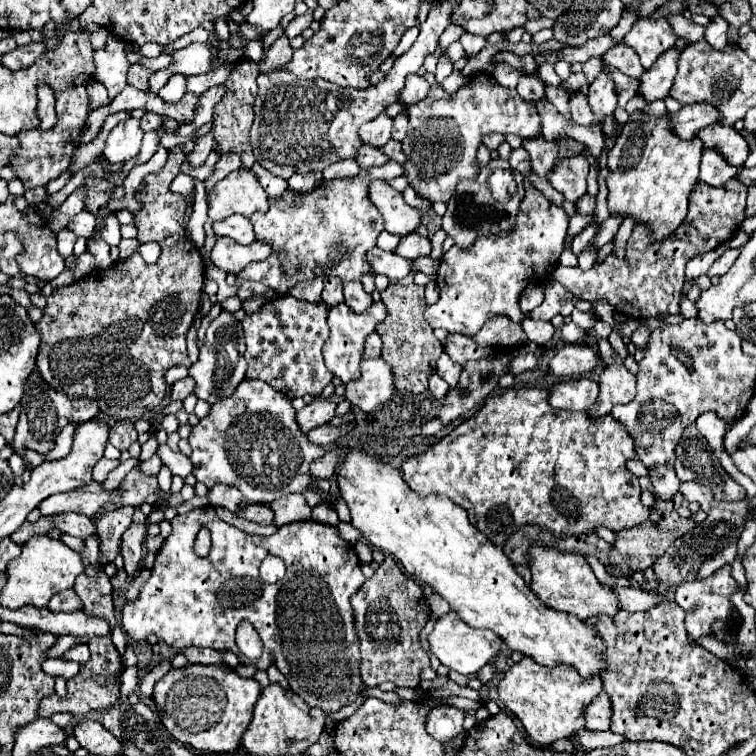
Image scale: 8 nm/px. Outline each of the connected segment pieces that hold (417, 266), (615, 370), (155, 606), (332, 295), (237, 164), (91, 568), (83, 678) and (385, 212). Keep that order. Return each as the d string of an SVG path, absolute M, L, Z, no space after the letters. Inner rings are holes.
M423 256L423 258L413 260L413 272L414 270L425 272L425 274L431 276L431 278L435 278L437 266L439 266L439 260L435 260L435 258L431 258L431 256Z
M599 340L599 354L605 362L605 368L599 378L599 398L589 408L589 416L605 416L611 412L615 404L627 404L635 398L635 376L625 368L625 364L617 358L609 340Z
M211 506L193 510L185 516L175 516L171 520L171 526L173 532L157 552L151 578L143 586L139 598L135 602L127 602L123 608L121 626L133 642L141 642L149 634L157 634L159 640L173 646L175 650L183 646L199 646L219 652L235 652L235 628L241 620L249 620L259 632L265 650L273 656L273 664L281 674L285 674L291 688L303 700L333 700L333 694L327 690L329 684L343 684L345 704L349 704L357 696L361 688L359 646L349 596L361 588L365 576L361 572L361 562L353 546L339 536L339 530L335 526L315 520L301 520L279 528L271 536L251 536L231 524L225 524L221 518L217 518ZM201 526L207 526L211 532L211 552L203 558L193 550L193 542ZM269 554L283 558L287 566L285 578L275 584L267 584L259 578L259 564ZM331 668L353 668L355 672L335 674L335 670Z
M327 276L325 278L325 288L323 288L323 302L327 306L335 306L343 302L343 280L337 276Z
M223 154L223 156L219 156L219 162L215 164L215 170L213 170L213 176L211 178L207 178L203 184L205 184L205 190L207 190L207 194L215 188L215 182L219 182L219 180L223 180L223 178L227 178L233 170L239 170L243 164L241 164L241 156L239 154Z
M87 538L85 550L81 552L81 558L85 560L85 574L77 578L75 586L79 596L83 598L83 612L87 616L99 616L109 620L113 629L117 625L117 617L113 604L112 586L109 584L107 574L99 566L99 540Z
M93 636L89 640L89 650L91 650L91 660L83 664L81 672L75 678L67 680L67 696L59 698L53 694L53 698L45 698L45 702L41 702L39 716L51 718L55 712L71 712L75 714L75 718L81 718L91 710L109 710L111 706L121 702L117 686L117 676L121 672L121 658L111 642L111 636Z
M373 182L369 186L369 198L381 212L387 232L407 236L421 226L421 210L409 206L403 200L403 194L393 190L389 182Z

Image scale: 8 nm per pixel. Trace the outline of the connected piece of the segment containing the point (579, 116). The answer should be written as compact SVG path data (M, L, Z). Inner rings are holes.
M577 92L575 96L571 96L571 116L573 116L573 122L581 124L581 126L591 126L591 122L595 120L595 114L593 114L585 94Z

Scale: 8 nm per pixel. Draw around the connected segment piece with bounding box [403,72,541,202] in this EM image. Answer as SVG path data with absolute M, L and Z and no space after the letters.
M481 72L477 76L469 76L467 84L461 86L449 98L423 100L423 102L411 104L407 108L407 116L411 122L409 122L409 134L403 140L403 152L407 156L403 168L405 168L407 180L415 188L415 192L429 198L431 202L449 202L455 186L461 180L475 180L479 176L477 148L481 146L485 134L503 132L503 134L515 134L523 140L531 140L541 134L541 118L539 118L535 104L523 100L517 94L517 90L501 86L491 74L485 74L485 72Z

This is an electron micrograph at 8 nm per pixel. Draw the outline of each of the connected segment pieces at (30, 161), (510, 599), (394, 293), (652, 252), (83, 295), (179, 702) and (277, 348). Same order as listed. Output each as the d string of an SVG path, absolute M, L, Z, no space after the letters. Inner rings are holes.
M73 85L69 90L57 96L57 126L53 126L53 130L47 130L47 132L25 130L17 136L21 142L21 148L17 150L17 154L13 154L11 168L17 172L17 178L25 184L25 188L45 186L49 180L57 178L69 166L71 160L61 160L61 158L65 154L71 156L73 150L77 148L81 138L81 129L85 128L89 111L86 87Z
M351 450L345 456L343 466L337 474L337 482L339 482L339 494L351 510L351 524L357 530L361 530L361 534L375 548L401 562L403 570L409 576L429 584L441 598L445 598L451 610L457 612L463 622L467 622L469 626L493 630L511 650L523 652L533 660L537 660L539 664L557 664L557 662L573 664L581 676L599 674L605 668L601 654L605 646L601 646L601 638L597 638L597 632L591 626L577 620L573 614L553 610L545 606L541 600L537 600L537 594L533 594L533 590L515 572L503 548L493 544L489 538L485 538L485 534L481 534L475 526L471 526L461 506L453 504L445 496L421 498L407 486L399 470L395 470L389 464L383 464L375 456L365 454L361 450Z
M389 284L385 292L381 292L381 300L383 304L387 306L387 318L383 322L377 324L377 332L381 334L383 338L383 358L385 362L389 362L395 370L395 386L399 392L407 390L411 394L421 394L427 390L427 378L435 372L435 362L437 358L441 356L443 352L443 344L435 338L433 334L433 328L429 326L429 322L425 320L423 312L427 308L427 302L425 302L425 288L423 286L417 286L417 284L411 284L411 286L403 286L403 284Z
M735 178L719 188L697 182L697 186L693 188L693 198L689 198L689 212L671 236L663 240L653 240L649 228L637 224L631 238L627 240L625 260L609 254L603 262L595 262L591 270L559 264L553 272L553 278L581 300L587 300L591 306L595 306L597 302L607 302L615 312L621 312L625 318L645 320L649 316L679 314L685 264L693 256L711 252L731 240L731 236L745 220L745 198L747 186L737 182Z
M174 147L169 150L169 158L167 159L167 166L164 166L160 171L147 174L143 181L141 188L143 193L137 196L136 199L143 204L143 210L135 214L135 226L139 230L139 234L143 234L143 242L157 242L161 246L161 256L155 264L147 264L143 260L143 256L139 252L135 252L133 256L129 256L127 260L119 260L115 262L109 270L93 270L91 274L83 276L81 280L73 282L71 286L65 286L65 288L57 288L49 298L47 298L47 306L43 308L43 318L41 322L37 322L37 332L41 334L41 346L39 346L39 354L37 354L37 370L41 374L41 378L55 390L61 390L65 392L69 398L89 398L93 402L97 402L97 406L101 408L103 414L107 414L111 420L139 420L143 418L145 412L157 408L163 398L165 398L165 392L167 392L167 386L165 386L165 380L163 380L163 374L167 368L171 366L185 366L189 368L191 366L191 360L187 356L187 330L191 328L193 320L195 320L195 314L199 310L199 298L201 298L201 290L203 290L203 258L199 256L199 248L187 238L185 234L185 226L183 226L183 218L185 218L185 212L187 212L187 198L183 194L173 194L169 192L170 185L174 178L180 173L180 166L185 160L185 154L179 147Z
M189 664L185 668L171 668L157 684L153 692L153 700L161 712L163 726L183 744L193 746L201 754L219 754L219 752L235 752L241 748L241 736L249 728L253 706L261 694L261 684L253 678L241 678L225 664Z
M287 294L247 314L241 322L247 344L245 360L249 364L245 378L263 380L279 392L285 390L289 400L303 398L305 394L319 396L333 378L323 362L323 346L329 340L327 312L329 308L325 304L301 302Z

